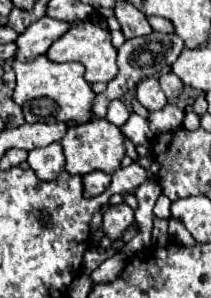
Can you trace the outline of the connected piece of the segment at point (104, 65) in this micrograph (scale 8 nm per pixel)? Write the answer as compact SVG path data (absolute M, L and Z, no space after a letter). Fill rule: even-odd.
M82 21L82 23L76 23L74 27L70 27L60 39L56 39L56 43L52 43L52 47L46 51L46 57L56 63L66 63L66 61L82 63L86 67L86 81L88 83L96 83L96 81L108 83L118 73L116 49L110 41L110 33L104 31L102 27L94 25L92 21Z

